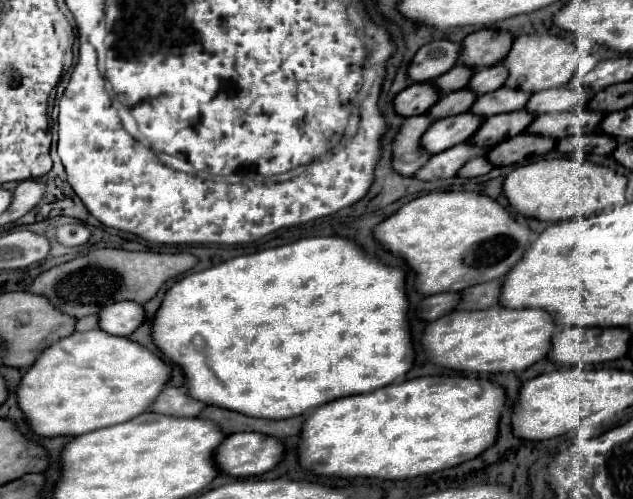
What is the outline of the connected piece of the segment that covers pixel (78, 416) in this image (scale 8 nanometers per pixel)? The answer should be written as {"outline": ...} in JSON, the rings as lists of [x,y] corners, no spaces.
{"outline":[[[97,328],[49,346],[23,376],[17,398],[39,436],[81,436],[143,414],[163,392],[169,376],[171,366],[155,352]]]}

